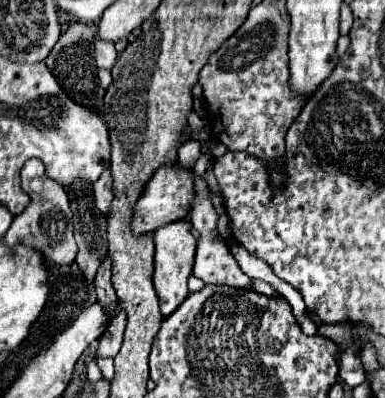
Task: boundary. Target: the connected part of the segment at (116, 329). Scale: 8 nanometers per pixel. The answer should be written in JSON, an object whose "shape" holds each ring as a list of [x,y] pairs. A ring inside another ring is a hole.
{"shape":[[[123,310],[117,312],[117,316],[111,320],[111,324],[107,326],[103,336],[99,339],[99,346],[96,355],[101,358],[113,358],[121,346],[121,338],[123,338],[123,326],[125,326],[125,314]]]}

